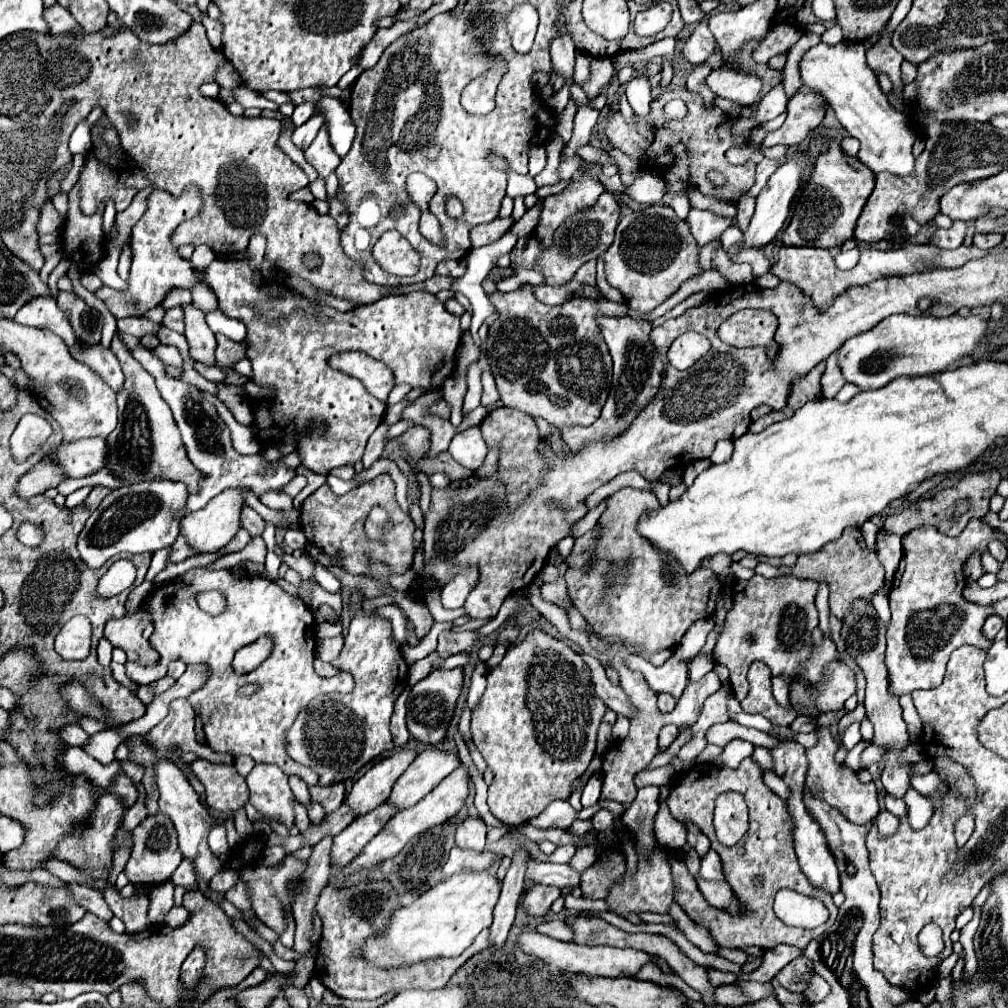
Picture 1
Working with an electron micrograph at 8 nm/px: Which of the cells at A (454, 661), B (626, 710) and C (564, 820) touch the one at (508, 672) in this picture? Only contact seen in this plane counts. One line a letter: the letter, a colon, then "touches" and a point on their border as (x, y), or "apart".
A: apart
B: touches (591, 680)
C: touches (546, 807)

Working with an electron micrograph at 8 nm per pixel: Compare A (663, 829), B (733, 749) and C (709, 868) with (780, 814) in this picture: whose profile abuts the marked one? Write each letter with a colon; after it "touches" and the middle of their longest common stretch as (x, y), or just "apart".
A: touches (671, 813)
B: touches (734, 766)
C: touches (720, 860)

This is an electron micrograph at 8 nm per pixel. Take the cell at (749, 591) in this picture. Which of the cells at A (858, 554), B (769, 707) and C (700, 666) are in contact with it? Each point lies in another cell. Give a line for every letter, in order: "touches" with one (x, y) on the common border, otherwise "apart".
A: touches (804, 578)
B: touches (747, 672)
C: touches (713, 660)

